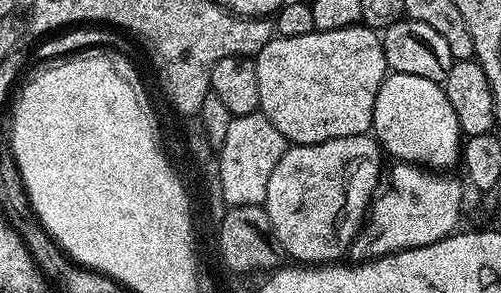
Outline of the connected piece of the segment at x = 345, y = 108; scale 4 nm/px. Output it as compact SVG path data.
M364 25L312 31L307 37L274 37L255 56L259 77L259 110L293 145L322 143L339 137L364 135L372 128L375 97L385 80L387 68L383 57L381 35Z

